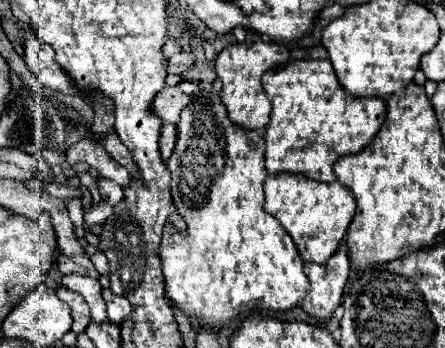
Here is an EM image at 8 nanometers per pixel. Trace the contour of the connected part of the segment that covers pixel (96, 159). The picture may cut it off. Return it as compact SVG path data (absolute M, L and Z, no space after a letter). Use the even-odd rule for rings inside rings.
M89 138L82 139L78 143L69 146L66 154L68 154L66 162L70 165L85 163L96 169L104 178L110 178L122 187L130 184L131 178L128 170L118 162L114 162L102 146L97 145Z

